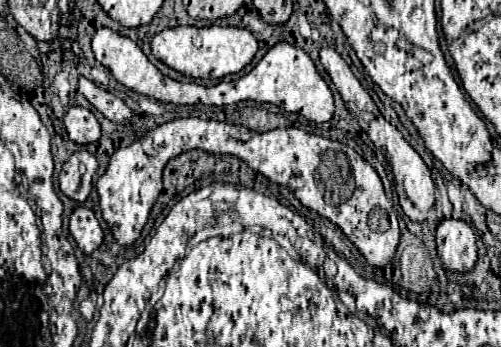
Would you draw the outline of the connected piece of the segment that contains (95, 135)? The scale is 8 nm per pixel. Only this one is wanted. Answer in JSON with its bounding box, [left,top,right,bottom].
[63,106,101,144]

